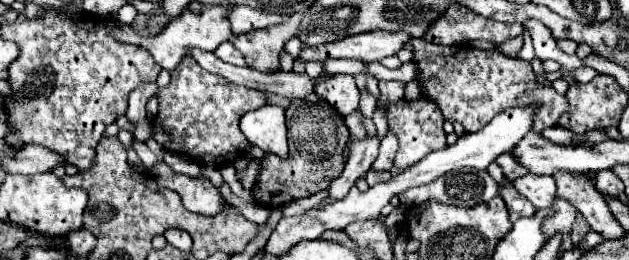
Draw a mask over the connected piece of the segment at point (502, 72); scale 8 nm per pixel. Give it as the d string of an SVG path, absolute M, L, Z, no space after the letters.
M410 39L414 57L412 63L418 67L418 81L426 99L434 101L444 121L460 123L466 133L482 129L498 113L508 107L530 107L534 105L534 133L542 133L548 127L556 127L558 119L568 113L568 99L558 95L552 85L542 85L536 81L530 61L512 59L498 51L482 51L464 45L436 45L424 39Z

